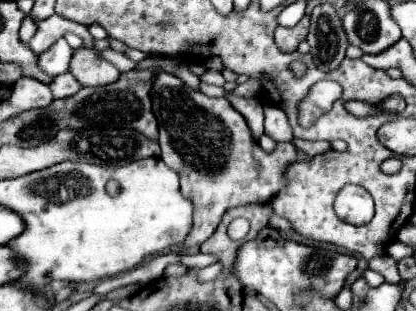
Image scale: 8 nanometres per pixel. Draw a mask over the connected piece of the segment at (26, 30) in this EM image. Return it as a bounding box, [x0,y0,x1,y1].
[19,16,37,44]

